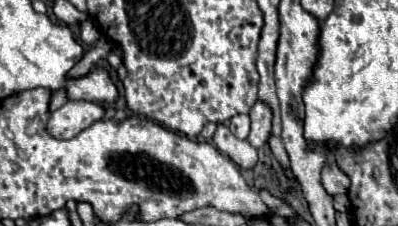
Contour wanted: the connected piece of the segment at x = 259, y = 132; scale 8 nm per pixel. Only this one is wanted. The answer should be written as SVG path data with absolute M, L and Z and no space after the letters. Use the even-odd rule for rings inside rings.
M257 102L257 104L251 108L249 116L251 116L251 134L249 134L247 140L249 140L255 148L259 148L259 146L263 146L263 144L267 142L267 138L269 138L269 134L271 134L273 112L271 112L271 108L267 108L267 104Z

